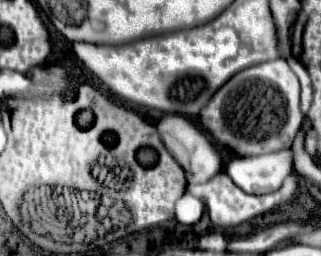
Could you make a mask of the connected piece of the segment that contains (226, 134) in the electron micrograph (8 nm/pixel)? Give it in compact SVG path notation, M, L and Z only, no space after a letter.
M286 59L266 61L236 73L200 111L200 123L212 133L212 137L240 157L290 149L302 127L302 119L300 83Z

